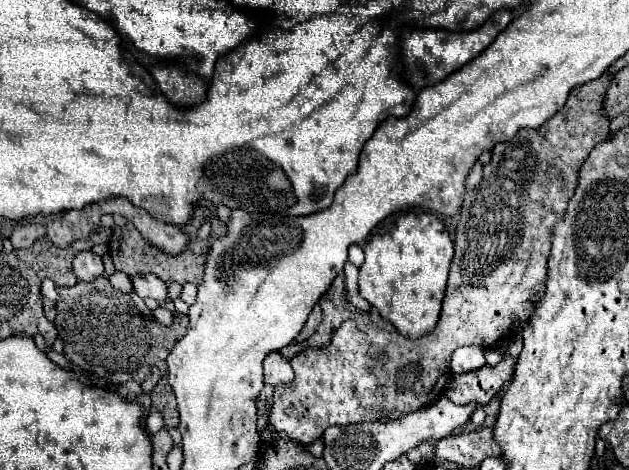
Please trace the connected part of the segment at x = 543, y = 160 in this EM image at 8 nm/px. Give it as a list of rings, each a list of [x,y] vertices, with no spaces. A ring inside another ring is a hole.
[[[607,70],[597,80],[575,88],[563,110],[549,118],[543,126],[523,128],[511,140],[499,142],[491,152],[491,162],[483,168],[483,180],[471,192],[465,194],[461,206],[457,236],[455,236],[455,258],[451,262],[447,292],[443,298],[441,318],[429,334],[409,340],[401,336],[391,322],[381,318],[375,310],[355,312],[345,320],[325,348],[307,348],[293,356],[291,366],[295,380],[291,386],[277,386],[273,392],[273,408],[269,422],[275,430],[285,432],[289,438],[301,444],[319,440],[327,426],[351,424],[351,422],[373,422],[383,416],[401,418],[443,396],[449,380],[449,360],[455,348],[463,344],[475,344],[483,350],[495,348],[503,338],[511,336],[517,322],[531,314],[529,302],[535,302],[543,294],[547,276],[547,258],[551,248],[551,234],[555,224],[563,218],[567,202],[577,186],[578,173],[587,158],[589,146],[597,144],[609,134],[609,118],[605,116],[603,102],[607,86],[611,84],[611,72]]]

